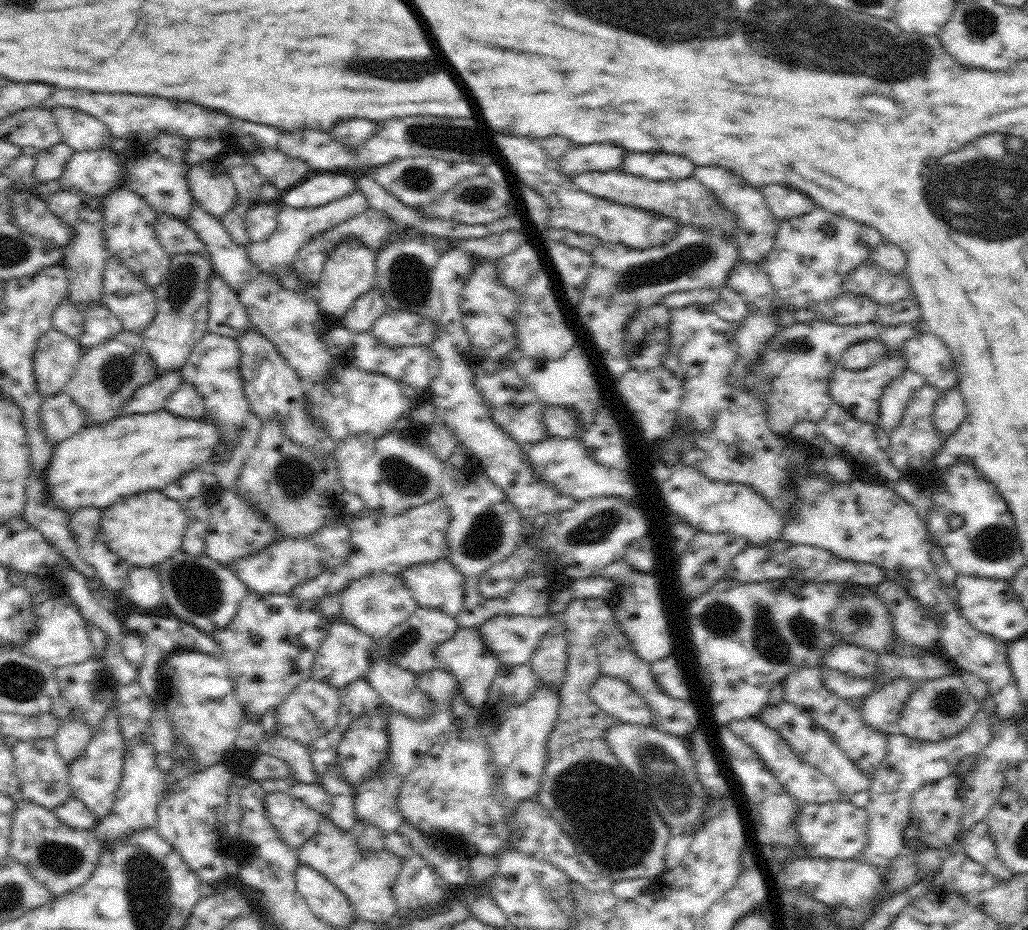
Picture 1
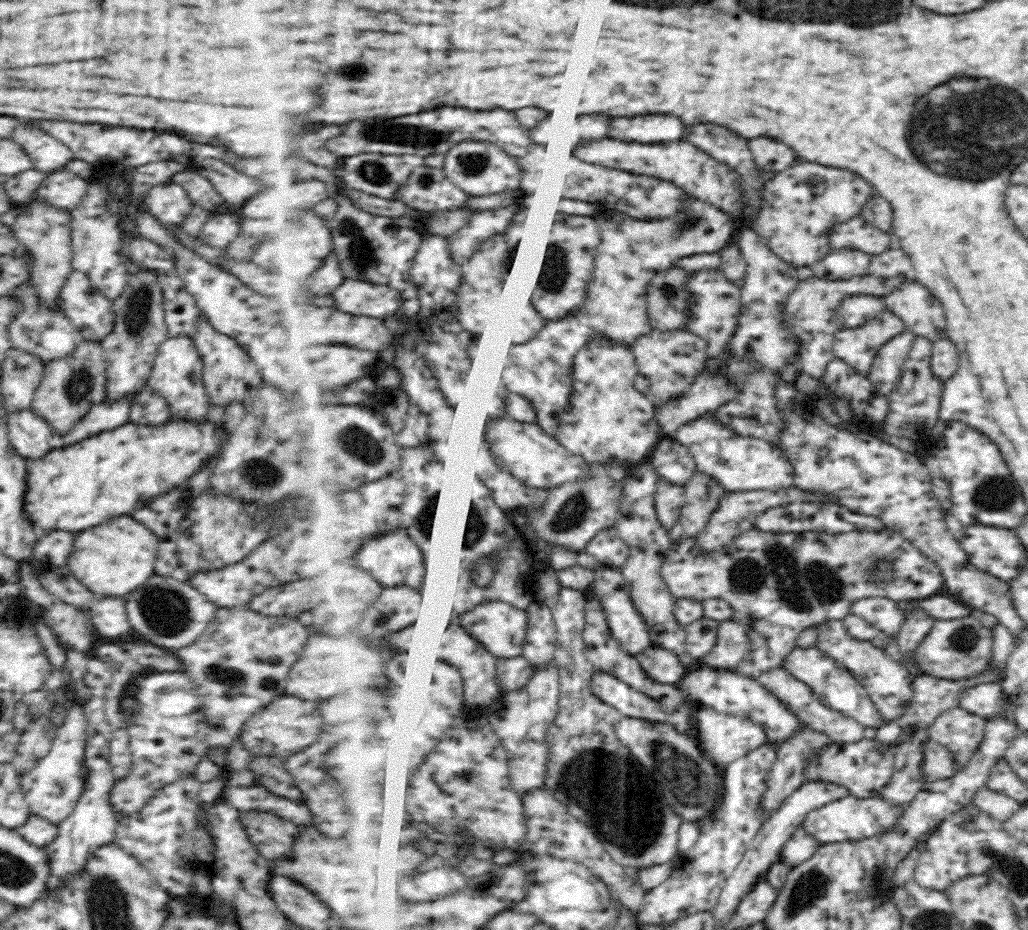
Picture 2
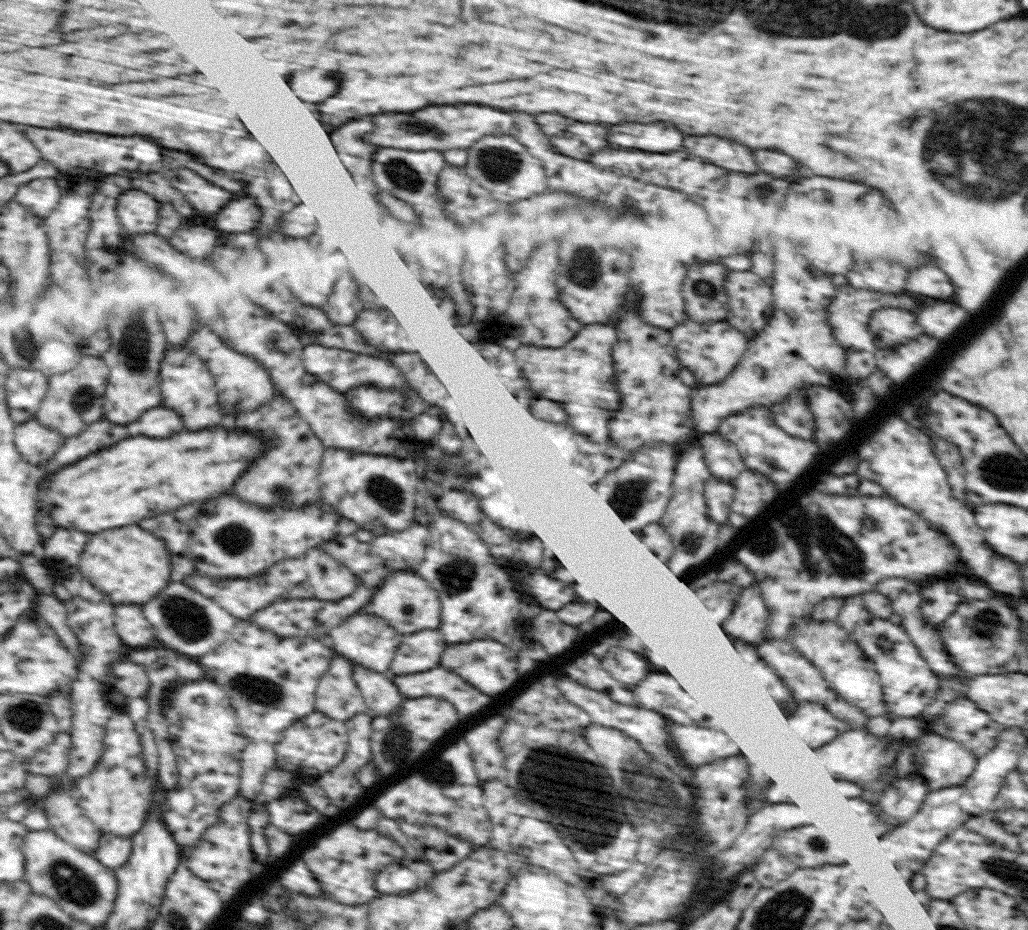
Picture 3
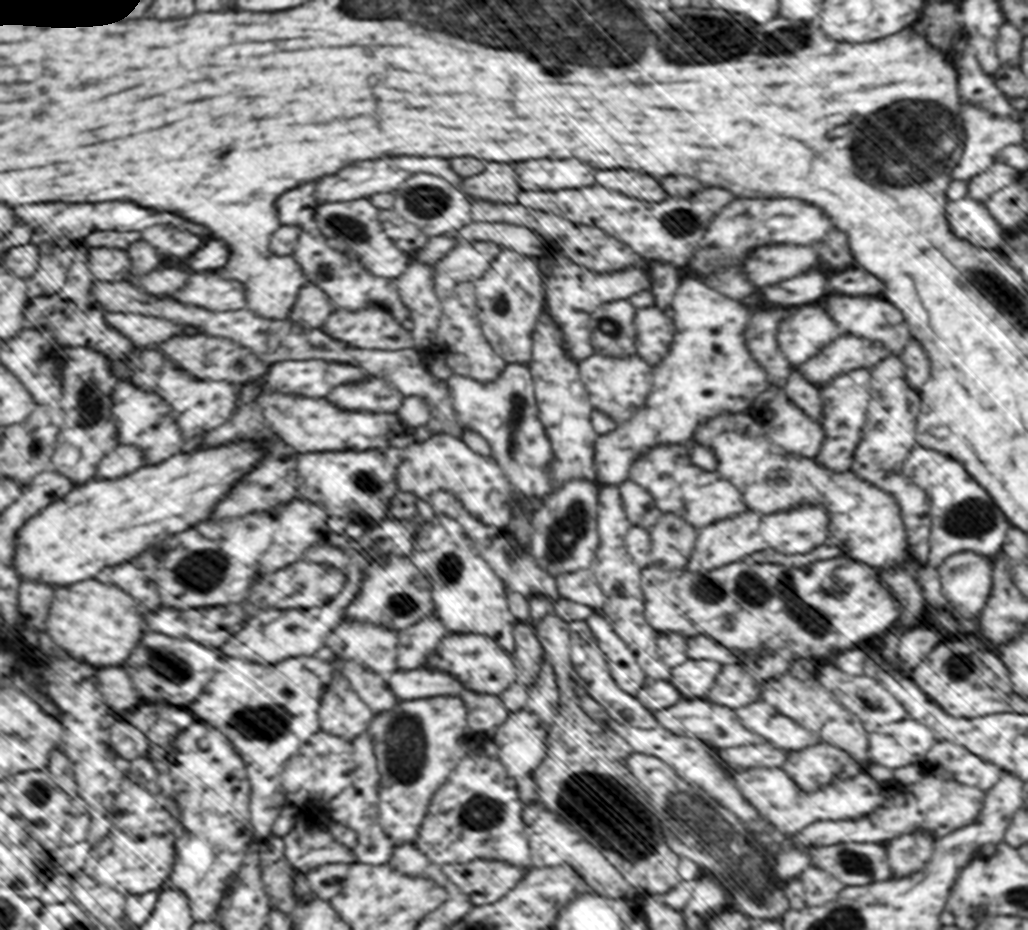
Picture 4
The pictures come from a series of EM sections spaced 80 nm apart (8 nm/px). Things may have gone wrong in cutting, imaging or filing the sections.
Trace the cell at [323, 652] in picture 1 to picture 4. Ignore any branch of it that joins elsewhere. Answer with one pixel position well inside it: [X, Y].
[344, 713]

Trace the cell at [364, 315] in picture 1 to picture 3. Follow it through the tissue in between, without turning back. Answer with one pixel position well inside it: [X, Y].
[344, 307]

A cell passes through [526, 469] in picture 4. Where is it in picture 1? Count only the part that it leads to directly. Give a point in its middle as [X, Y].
[623, 282]

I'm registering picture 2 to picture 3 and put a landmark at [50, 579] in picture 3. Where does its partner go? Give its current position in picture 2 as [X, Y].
[37, 578]

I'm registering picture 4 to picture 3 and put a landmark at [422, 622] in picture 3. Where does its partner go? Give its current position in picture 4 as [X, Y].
[418, 615]

